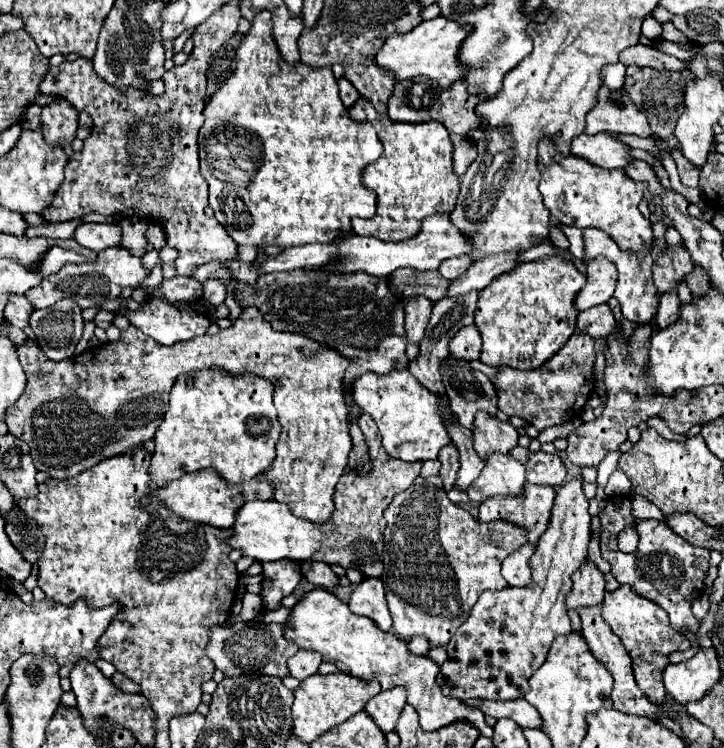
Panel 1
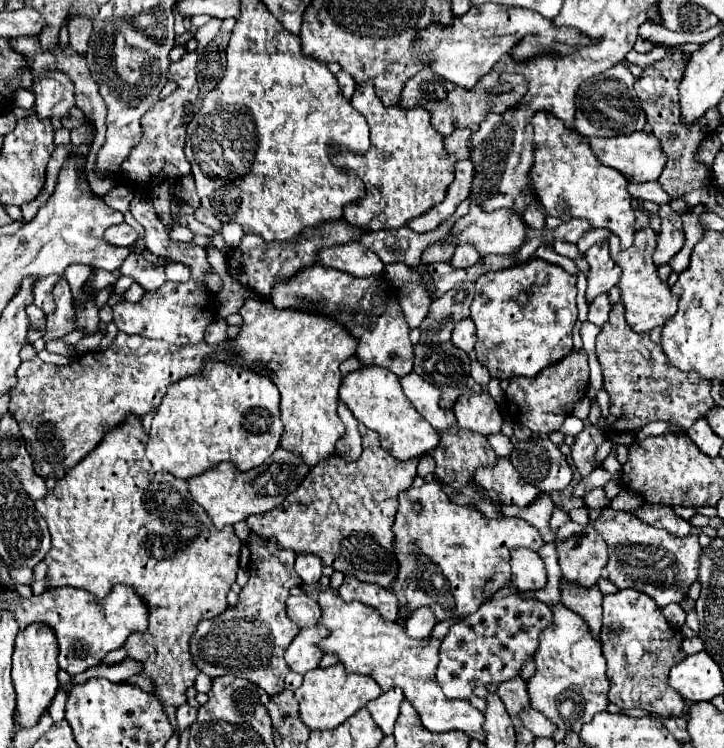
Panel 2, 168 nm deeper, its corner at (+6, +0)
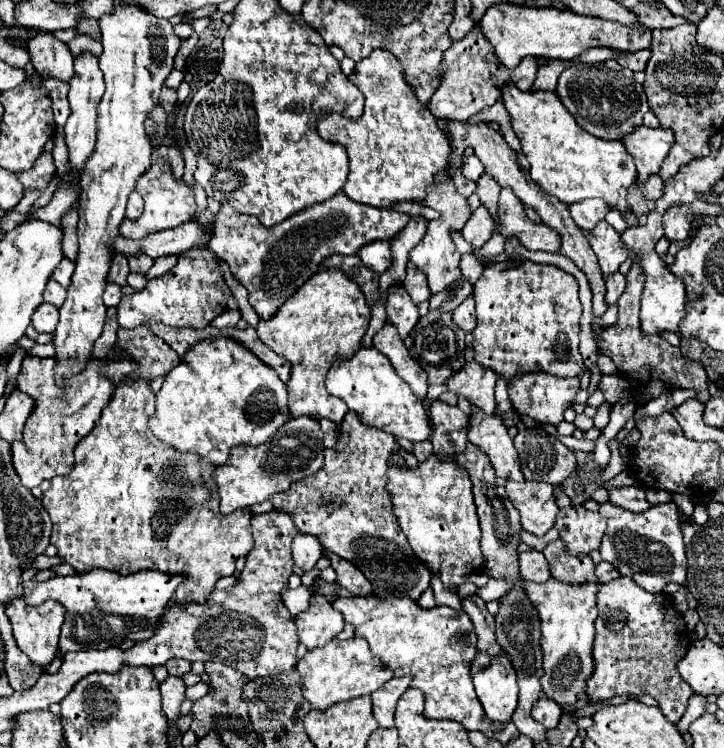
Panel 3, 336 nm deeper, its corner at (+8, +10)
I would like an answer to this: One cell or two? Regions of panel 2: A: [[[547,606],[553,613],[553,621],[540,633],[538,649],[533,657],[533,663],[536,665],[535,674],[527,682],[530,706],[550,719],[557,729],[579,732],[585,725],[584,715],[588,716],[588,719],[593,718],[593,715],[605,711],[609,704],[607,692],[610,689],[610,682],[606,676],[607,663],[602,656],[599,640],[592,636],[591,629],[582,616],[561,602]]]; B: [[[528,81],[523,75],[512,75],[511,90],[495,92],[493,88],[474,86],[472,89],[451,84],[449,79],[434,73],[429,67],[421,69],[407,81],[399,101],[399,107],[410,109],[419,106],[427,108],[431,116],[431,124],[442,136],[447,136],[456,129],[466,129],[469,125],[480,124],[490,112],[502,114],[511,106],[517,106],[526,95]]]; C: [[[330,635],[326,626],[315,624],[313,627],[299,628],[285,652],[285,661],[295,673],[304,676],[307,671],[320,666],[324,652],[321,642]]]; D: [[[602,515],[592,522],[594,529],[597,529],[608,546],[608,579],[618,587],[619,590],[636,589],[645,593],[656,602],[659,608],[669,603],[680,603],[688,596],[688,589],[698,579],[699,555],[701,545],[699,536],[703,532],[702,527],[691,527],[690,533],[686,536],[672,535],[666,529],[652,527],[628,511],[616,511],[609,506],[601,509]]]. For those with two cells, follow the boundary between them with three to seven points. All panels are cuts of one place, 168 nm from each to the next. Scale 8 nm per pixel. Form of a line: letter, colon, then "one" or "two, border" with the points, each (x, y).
A: one
B: one
C: one
D: one

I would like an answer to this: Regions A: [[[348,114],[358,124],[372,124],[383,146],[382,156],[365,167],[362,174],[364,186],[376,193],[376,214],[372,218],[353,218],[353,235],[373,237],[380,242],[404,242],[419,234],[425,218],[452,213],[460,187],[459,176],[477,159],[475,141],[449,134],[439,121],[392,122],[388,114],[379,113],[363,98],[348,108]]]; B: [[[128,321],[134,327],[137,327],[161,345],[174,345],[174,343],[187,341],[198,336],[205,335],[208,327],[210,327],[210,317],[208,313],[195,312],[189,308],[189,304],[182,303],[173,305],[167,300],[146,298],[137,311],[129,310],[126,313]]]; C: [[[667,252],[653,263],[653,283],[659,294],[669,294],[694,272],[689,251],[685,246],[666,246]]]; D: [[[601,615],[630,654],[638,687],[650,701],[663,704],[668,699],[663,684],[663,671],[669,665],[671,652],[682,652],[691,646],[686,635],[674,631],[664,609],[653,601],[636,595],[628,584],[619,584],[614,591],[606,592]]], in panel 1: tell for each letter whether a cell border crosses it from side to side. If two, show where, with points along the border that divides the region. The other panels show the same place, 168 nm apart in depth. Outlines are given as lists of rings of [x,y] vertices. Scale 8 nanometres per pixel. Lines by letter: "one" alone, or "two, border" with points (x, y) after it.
A: two, border (451, 134), (450, 140), (453, 147), (452, 167), (458, 176)
B: one
C: one
D: one

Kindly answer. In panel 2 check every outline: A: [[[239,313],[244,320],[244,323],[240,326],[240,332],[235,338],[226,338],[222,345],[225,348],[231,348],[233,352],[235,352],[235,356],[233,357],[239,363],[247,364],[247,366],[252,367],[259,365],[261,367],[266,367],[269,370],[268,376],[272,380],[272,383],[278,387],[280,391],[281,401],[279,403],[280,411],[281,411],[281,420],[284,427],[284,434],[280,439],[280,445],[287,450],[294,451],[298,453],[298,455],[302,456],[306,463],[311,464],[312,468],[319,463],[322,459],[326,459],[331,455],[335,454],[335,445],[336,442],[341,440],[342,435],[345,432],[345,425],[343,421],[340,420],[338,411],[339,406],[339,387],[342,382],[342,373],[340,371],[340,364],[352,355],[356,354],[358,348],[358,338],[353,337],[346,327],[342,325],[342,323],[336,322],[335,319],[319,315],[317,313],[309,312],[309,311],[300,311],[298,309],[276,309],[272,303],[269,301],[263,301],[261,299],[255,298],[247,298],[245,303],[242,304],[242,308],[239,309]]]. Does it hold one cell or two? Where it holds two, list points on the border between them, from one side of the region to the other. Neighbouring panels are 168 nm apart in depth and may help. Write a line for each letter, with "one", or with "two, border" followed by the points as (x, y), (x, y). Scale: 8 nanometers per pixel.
A: one

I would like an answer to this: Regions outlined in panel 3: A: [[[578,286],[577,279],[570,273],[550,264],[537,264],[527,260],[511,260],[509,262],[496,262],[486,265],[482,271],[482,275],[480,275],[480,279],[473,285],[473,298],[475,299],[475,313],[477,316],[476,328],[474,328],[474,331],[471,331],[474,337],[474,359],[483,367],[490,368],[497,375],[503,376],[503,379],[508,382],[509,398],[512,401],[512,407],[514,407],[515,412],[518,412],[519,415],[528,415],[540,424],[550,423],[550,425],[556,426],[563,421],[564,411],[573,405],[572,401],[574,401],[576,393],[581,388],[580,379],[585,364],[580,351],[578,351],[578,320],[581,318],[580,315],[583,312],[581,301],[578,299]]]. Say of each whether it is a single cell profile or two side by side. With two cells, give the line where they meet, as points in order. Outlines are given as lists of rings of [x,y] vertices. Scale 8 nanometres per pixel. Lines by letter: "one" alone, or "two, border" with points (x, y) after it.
A: two, border (580, 377), (552, 375), (544, 371), (528, 371), (517, 374), (508, 382)

